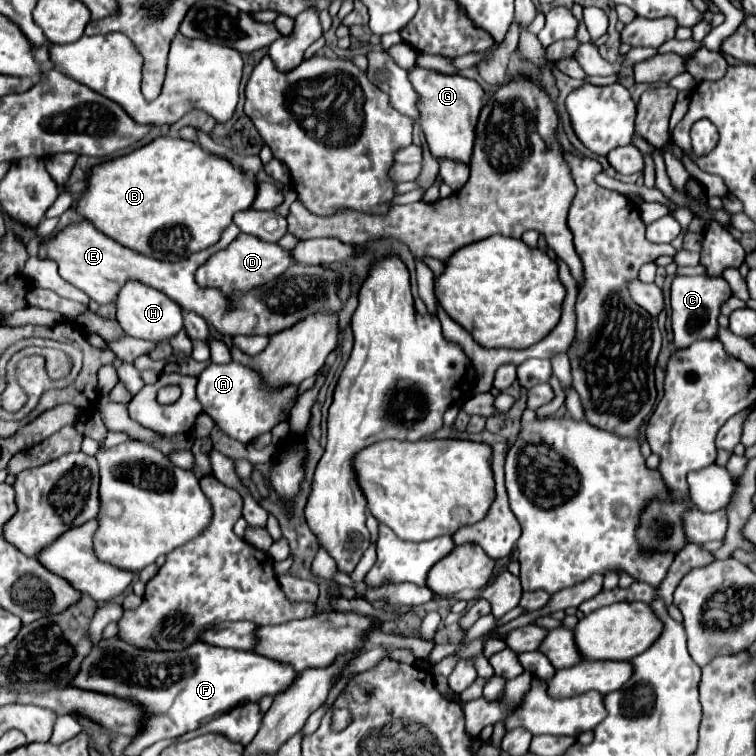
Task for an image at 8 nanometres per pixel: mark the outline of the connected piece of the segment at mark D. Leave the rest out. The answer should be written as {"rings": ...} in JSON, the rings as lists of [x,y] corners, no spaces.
{"rings":[[[240,234],[226,250],[220,250],[214,256],[210,256],[210,260],[196,270],[196,284],[202,288],[216,288],[230,300],[234,292],[246,294],[254,288],[260,288],[266,282],[276,280],[292,264],[296,264],[296,260],[292,254],[288,254],[286,248],[270,242],[260,242],[250,234]]]}

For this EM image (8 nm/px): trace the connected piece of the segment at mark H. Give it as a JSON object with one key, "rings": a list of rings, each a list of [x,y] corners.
{"rings":[[[126,282],[116,296],[116,320],[124,328],[128,336],[134,338],[144,338],[152,342],[166,342],[172,338],[178,330],[182,330],[182,316],[180,316],[180,306],[172,302],[164,292],[146,286],[142,282]]]}

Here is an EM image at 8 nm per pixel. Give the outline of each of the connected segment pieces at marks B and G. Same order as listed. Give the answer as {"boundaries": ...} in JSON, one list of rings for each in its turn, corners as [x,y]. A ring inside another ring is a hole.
{"boundaries":[[[[160,136],[140,150],[96,166],[88,178],[88,190],[78,204],[78,212],[92,220],[100,232],[130,250],[164,262],[180,262],[194,252],[214,246],[232,224],[234,214],[252,208],[256,194],[258,180],[242,172],[228,158],[206,152],[190,140]]],[[[414,66],[412,70],[408,70],[408,80],[418,94],[416,122],[426,134],[430,152],[436,158],[454,158],[454,160],[470,162],[474,126],[476,126],[476,118],[480,114],[482,96],[484,96],[484,90],[480,88],[480,84],[460,74],[442,74],[442,72],[426,70],[420,66]]]]}

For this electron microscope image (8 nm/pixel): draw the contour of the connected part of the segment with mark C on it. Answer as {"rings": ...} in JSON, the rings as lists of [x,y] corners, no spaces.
{"rings":[[[676,276],[674,282],[672,282],[672,294],[670,294],[674,348],[686,348],[696,340],[714,340],[714,338],[718,338],[720,308],[730,296],[732,296],[730,284],[724,278]]]}

